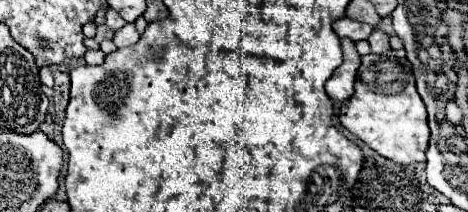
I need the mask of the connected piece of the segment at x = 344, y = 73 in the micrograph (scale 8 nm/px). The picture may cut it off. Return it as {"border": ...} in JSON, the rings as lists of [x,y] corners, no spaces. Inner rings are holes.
{"border":[[[342,39],[342,51],[344,51],[344,63],[326,81],[326,93],[334,101],[346,101],[352,97],[356,71],[360,67],[360,55],[350,39]]]}

